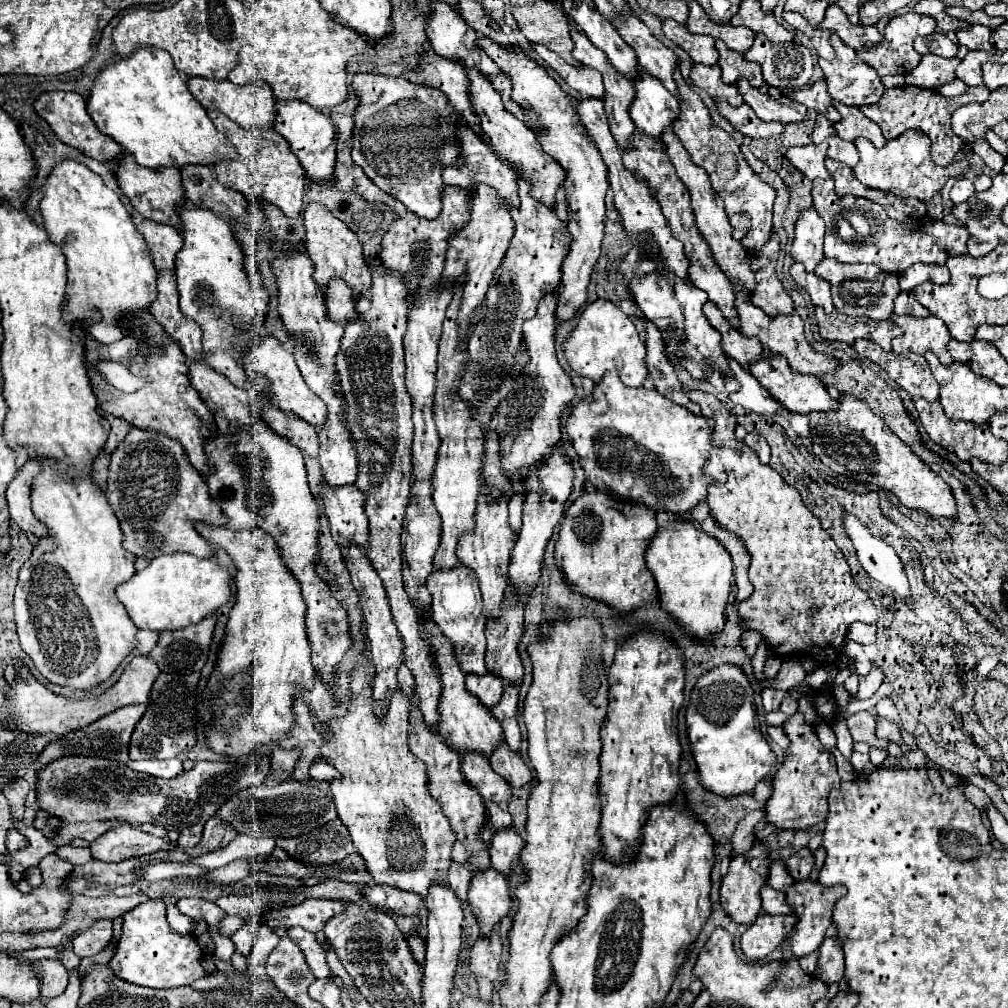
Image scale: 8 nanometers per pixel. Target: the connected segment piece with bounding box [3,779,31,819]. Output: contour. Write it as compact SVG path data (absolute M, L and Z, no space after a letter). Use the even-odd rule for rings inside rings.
M13 779L3 787L3 793L9 799L9 803L13 807L13 815L17 819L23 817L23 805L25 805L25 797L29 791L31 791L31 785L25 779Z

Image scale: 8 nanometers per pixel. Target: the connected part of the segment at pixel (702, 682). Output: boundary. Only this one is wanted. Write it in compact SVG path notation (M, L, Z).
M719 665L711 669L711 673L703 673L703 677L699 677L695 689L691 691L691 703L687 707L687 733L701 783L719 795L739 795L753 791L757 781L767 777L775 767L775 753L763 737L755 715L755 693L739 665Z

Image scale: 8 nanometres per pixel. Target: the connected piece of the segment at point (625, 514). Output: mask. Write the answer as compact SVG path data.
M593 491L575 499L565 511L565 519L555 543L555 565L565 573L573 591L607 601L619 615L647 605L655 597L655 577L643 559L657 531L653 509Z

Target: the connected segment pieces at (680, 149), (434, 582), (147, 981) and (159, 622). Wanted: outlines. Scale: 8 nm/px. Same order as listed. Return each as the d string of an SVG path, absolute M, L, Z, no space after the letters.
M667 129L667 133L663 135L663 143L667 147L667 155L669 155L671 163L677 169L677 177L685 183L685 187L691 193L691 207L693 207L693 215L695 215L695 225L705 235L705 239L707 239L707 243L709 243L709 247L713 251L713 257L717 261L717 265L723 269L723 273L729 277L729 281L731 283L739 283L745 289L747 297L751 299L751 289L755 289L755 275L751 273L751 261L749 261L747 251L743 249L743 245L731 237L733 229L729 225L729 217L725 213L721 197L713 191L707 173L701 167L697 167L695 163L691 163L685 147L679 143L679 139L675 137L675 133L671 129Z
M461 565L451 571L433 571L427 577L427 589L433 595L431 619L443 631L443 635L449 637L455 659L459 661L459 667L463 669L463 673L465 675L487 673L485 669L485 617L481 613L483 601L481 601L481 591L479 591L475 573L471 573L471 569L461 567Z
M147 901L123 915L123 933L117 951L111 959L111 969L117 977L143 987L169 989L191 985L208 973L199 965L203 952L195 937L173 933L167 925L166 905L163 901Z
M171 553L153 559L149 567L137 571L129 581L121 583L117 587L117 597L139 629L185 629L187 625L205 619L229 601L231 573L215 559L199 559L195 555Z

